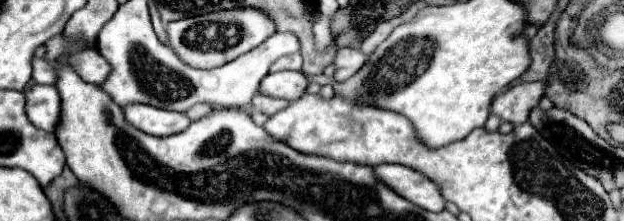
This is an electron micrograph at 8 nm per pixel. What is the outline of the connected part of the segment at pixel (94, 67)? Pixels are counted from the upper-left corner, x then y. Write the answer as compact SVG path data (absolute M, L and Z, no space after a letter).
M86 50L86 52L80 52L80 56L72 56L70 62L74 64L74 68L78 68L80 76L86 80L86 82L96 82L100 84L102 80L108 78L108 72L112 72L110 64L96 52L96 50Z

